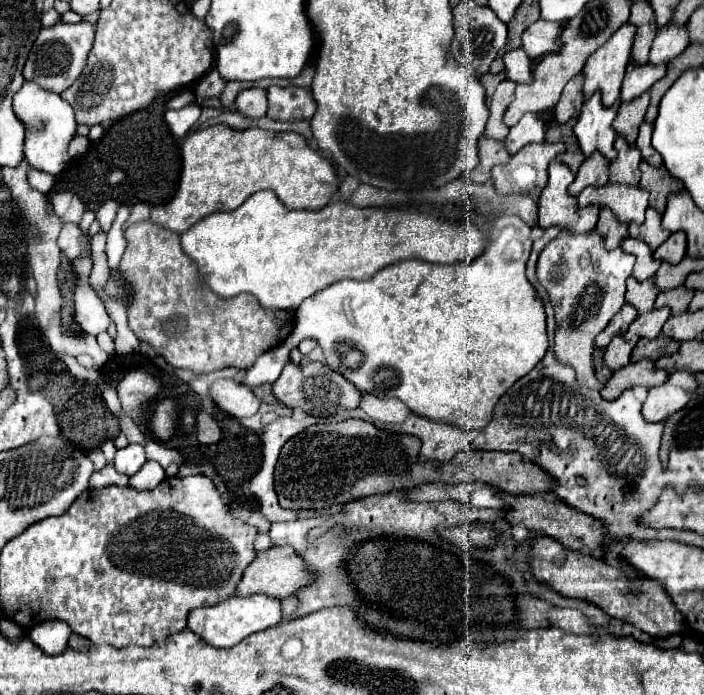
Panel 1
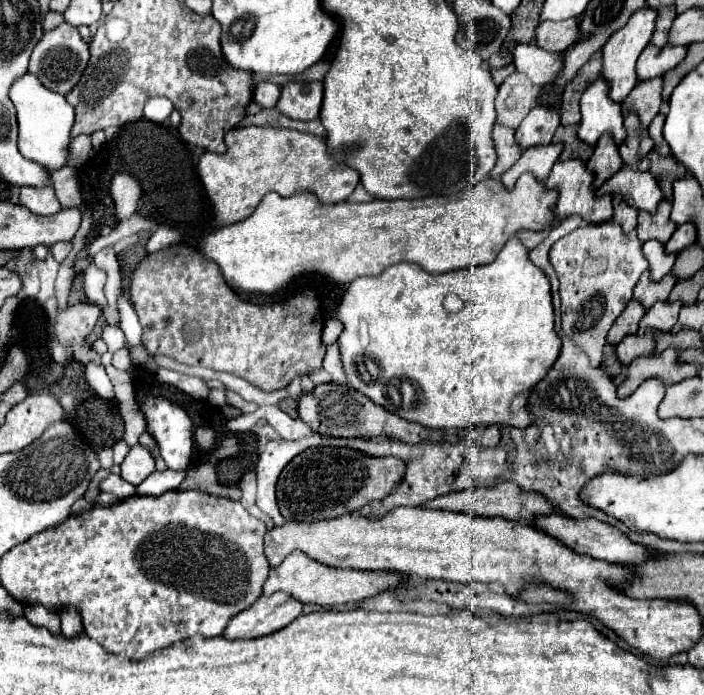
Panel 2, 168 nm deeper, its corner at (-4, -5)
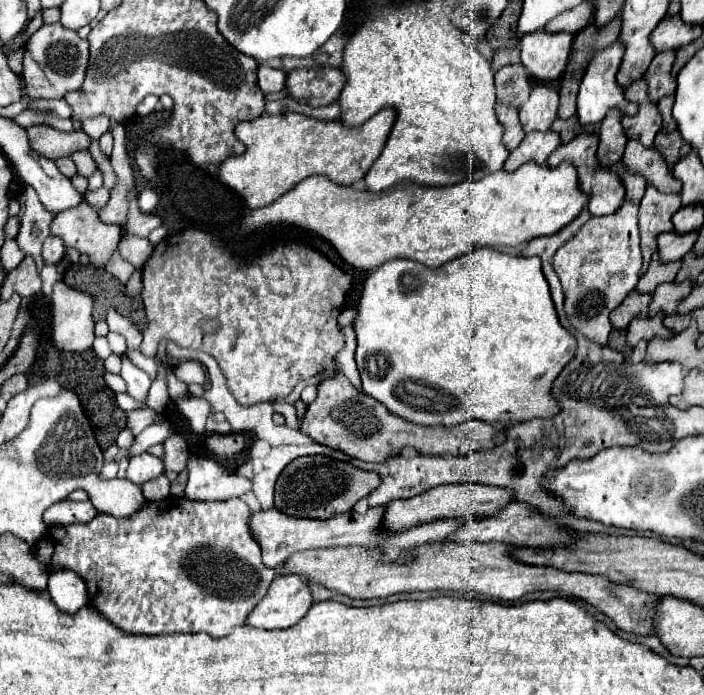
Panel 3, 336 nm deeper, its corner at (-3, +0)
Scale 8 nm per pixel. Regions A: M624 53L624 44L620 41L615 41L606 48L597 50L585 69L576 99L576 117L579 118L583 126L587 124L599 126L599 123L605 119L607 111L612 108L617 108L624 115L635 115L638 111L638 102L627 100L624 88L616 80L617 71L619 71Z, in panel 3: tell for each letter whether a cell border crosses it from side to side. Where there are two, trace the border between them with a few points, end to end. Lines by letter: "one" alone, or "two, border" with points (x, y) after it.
A: one

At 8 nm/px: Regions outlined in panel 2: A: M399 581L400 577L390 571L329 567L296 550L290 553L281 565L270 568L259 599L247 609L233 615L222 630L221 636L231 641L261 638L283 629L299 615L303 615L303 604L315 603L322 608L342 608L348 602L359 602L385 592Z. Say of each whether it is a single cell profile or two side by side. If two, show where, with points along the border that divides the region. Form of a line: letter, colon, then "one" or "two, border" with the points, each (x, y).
A: two, border (261, 596), (269, 595), (276, 591), (283, 591), (299, 600), (302, 604)

